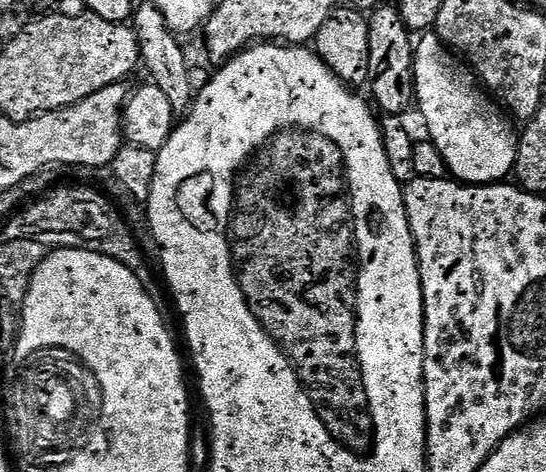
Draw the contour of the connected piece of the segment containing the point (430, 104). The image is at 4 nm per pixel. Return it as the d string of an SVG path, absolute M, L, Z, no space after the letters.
M426 32L422 37L425 38L415 45L413 83L416 108L421 108L429 128L428 140L432 141L445 160L446 170L456 180L466 185L504 182L508 178L505 176L508 173L510 176L517 164L519 133L516 128L513 130L514 122L482 88L476 73L455 56L436 32Z

